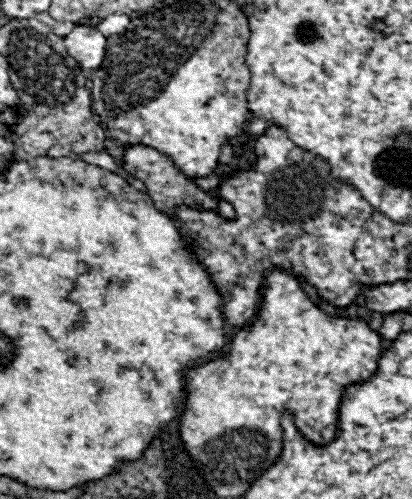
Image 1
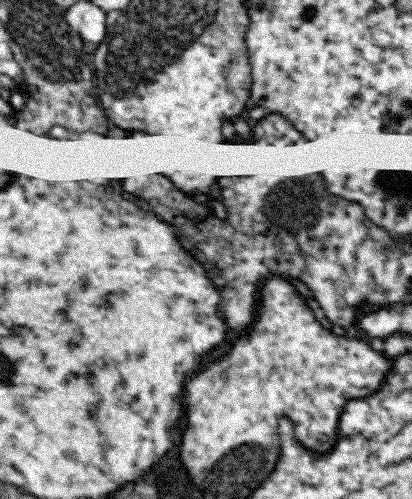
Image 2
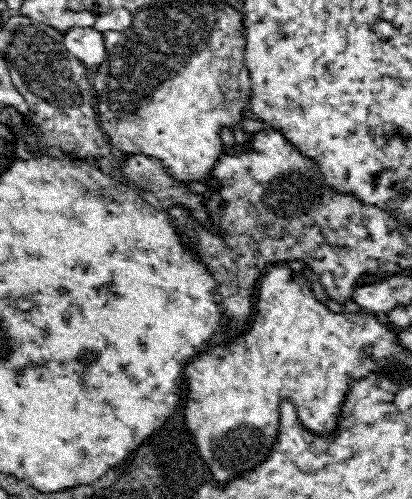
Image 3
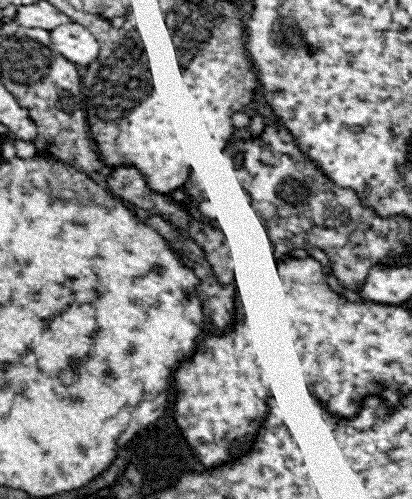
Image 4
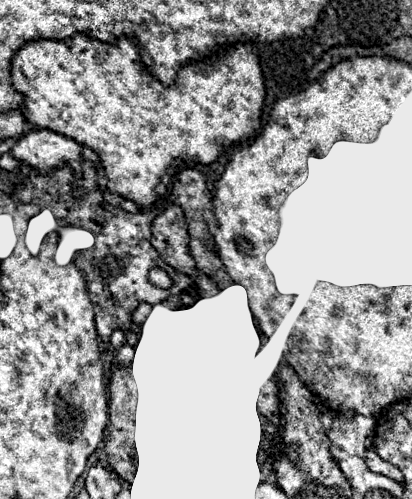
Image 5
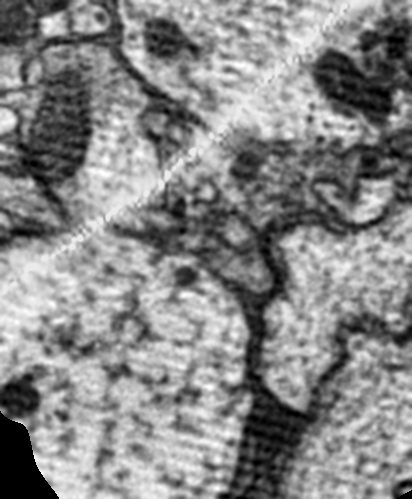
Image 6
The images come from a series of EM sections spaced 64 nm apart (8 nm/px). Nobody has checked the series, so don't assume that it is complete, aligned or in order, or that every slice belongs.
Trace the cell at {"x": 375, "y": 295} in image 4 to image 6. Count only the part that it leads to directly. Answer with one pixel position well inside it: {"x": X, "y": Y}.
{"x": 373, "y": 197}

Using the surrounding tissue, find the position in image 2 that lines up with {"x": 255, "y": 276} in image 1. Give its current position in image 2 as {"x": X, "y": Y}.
{"x": 255, "y": 282}

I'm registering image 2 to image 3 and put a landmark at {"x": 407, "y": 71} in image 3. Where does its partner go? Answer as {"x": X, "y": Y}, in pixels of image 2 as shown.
{"x": 408, "y": 41}

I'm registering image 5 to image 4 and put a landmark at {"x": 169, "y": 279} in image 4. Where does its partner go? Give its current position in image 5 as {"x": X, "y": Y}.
{"x": 236, "y": 231}

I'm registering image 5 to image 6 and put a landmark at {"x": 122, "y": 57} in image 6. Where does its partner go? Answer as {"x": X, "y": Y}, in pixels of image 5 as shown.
{"x": 105, "y": 434}

